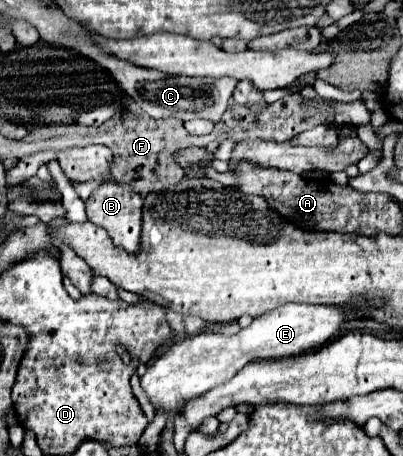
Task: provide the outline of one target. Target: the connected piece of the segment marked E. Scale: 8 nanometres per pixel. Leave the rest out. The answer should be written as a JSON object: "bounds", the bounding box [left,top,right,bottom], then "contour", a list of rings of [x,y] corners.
{"bounds":[140,303,350,437],"contour":[[[286,303],[258,319],[254,319],[246,329],[240,329],[236,335],[222,333],[198,333],[194,337],[186,337],[180,343],[168,347],[158,359],[148,365],[148,371],[140,379],[144,391],[148,393],[152,405],[162,407],[172,417],[168,419],[166,433],[172,437],[174,427],[172,421],[176,417],[176,407],[184,399],[194,399],[204,395],[206,391],[226,383],[234,373],[238,373],[246,363],[256,359],[280,359],[306,353],[310,349],[322,347],[340,325],[350,321],[350,311],[346,307],[326,307],[326,305],[296,305]]]}

